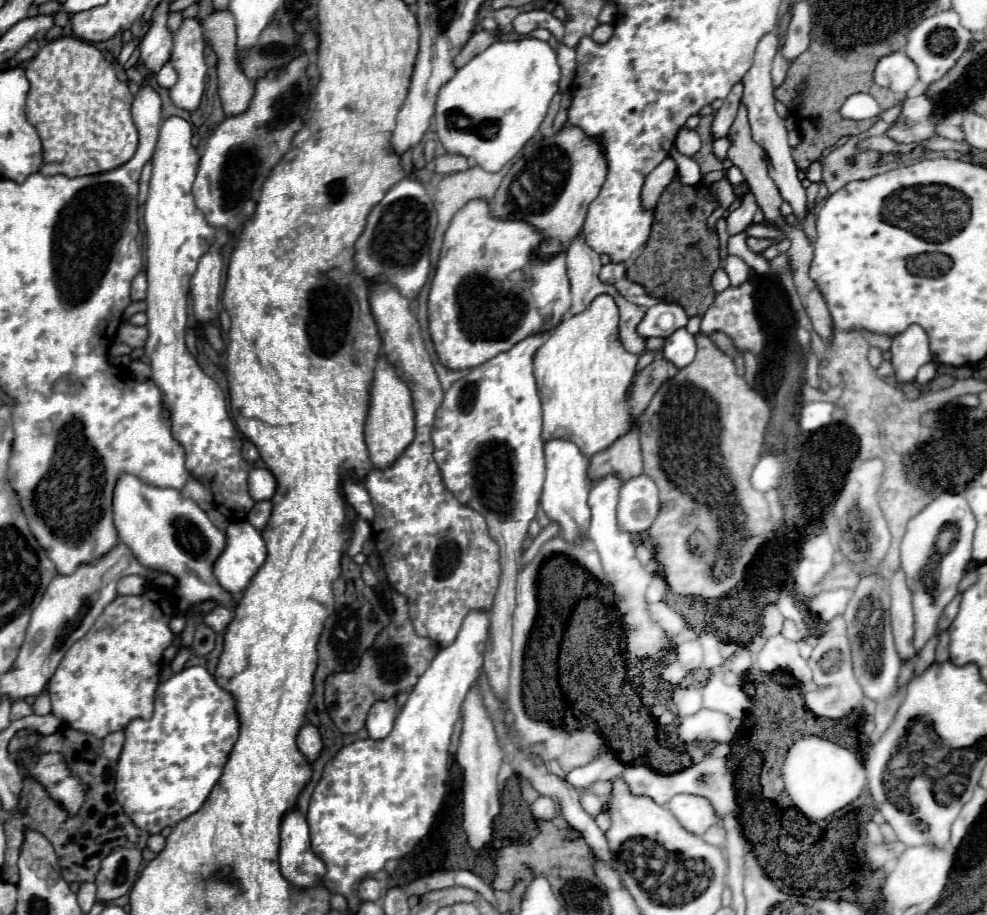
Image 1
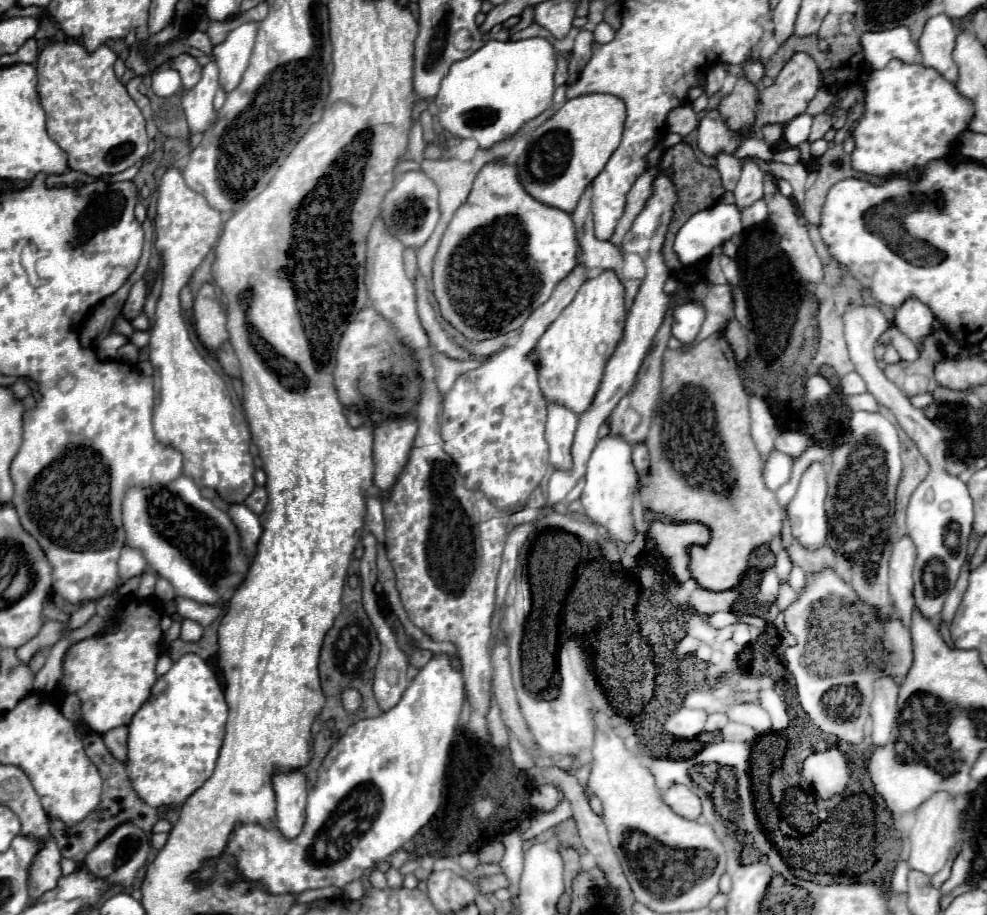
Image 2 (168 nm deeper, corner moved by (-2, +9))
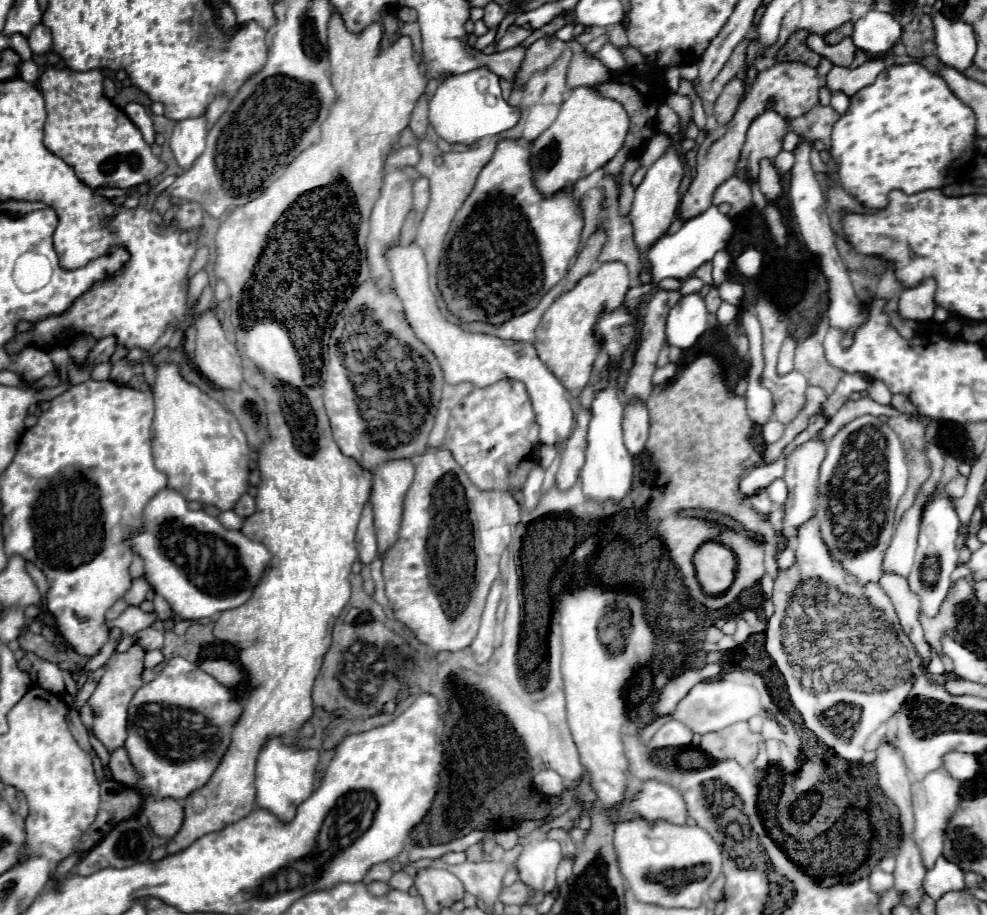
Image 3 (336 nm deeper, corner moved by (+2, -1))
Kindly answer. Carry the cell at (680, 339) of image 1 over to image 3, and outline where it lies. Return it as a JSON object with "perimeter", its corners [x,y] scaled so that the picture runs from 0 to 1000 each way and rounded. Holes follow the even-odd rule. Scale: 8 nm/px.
{"perimeter":[[[705,321],[691,323],[681,341],[677,343],[675,352],[675,372],[679,378],[685,380],[699,380],[711,363],[717,358],[717,339],[713,326]]]}

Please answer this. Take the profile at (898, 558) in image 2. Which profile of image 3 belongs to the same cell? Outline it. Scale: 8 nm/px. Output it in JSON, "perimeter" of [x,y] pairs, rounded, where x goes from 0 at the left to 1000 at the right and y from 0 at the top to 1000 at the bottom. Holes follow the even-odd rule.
{"perimeter":[[[950,511],[942,518],[938,527],[934,527],[926,551],[912,566],[910,577],[896,608],[896,623],[912,627],[912,630],[920,630],[926,616],[926,605],[928,605],[928,595],[930,595],[932,560],[936,560],[936,551],[940,549],[940,542],[944,542],[944,538],[948,538],[948,533],[952,531],[954,529],[952,529],[952,511]]]}

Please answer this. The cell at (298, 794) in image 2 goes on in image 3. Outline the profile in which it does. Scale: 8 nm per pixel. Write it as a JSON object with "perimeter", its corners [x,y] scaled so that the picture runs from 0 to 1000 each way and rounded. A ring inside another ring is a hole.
{"perimeter":[[[274,807],[263,820],[259,833],[259,877],[263,883],[280,890],[284,896],[296,896],[300,881],[318,866],[318,846],[324,833],[324,822],[318,817],[292,815],[286,807]]]}

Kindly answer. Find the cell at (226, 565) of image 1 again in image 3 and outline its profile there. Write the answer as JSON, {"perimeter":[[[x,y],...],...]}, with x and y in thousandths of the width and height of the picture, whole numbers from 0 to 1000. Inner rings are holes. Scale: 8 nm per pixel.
{"perimeter":[[[235,557],[223,560],[223,562],[221,562],[221,568],[223,568],[225,575],[229,575],[229,577],[233,577],[233,579],[243,579],[243,577],[245,577],[245,566],[243,566],[239,560],[235,560]]]}

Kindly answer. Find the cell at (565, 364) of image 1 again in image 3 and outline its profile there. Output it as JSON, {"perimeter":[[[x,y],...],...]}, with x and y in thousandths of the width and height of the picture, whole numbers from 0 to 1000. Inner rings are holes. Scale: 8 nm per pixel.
{"perimeter":[[[612,286],[604,297],[598,297],[596,302],[588,304],[580,317],[569,319],[551,341],[543,358],[541,378],[547,393],[567,413],[567,417],[571,420],[571,424],[578,428],[580,435],[584,435],[596,420],[600,398],[608,387],[608,376],[600,363],[606,343],[612,339],[626,337],[636,315],[638,315],[636,293],[630,286]]]}

